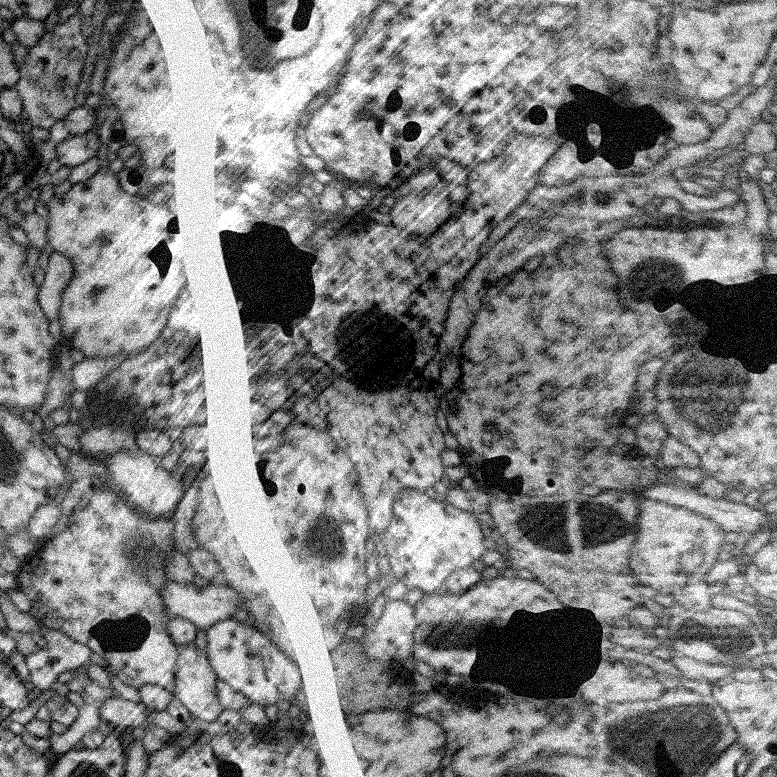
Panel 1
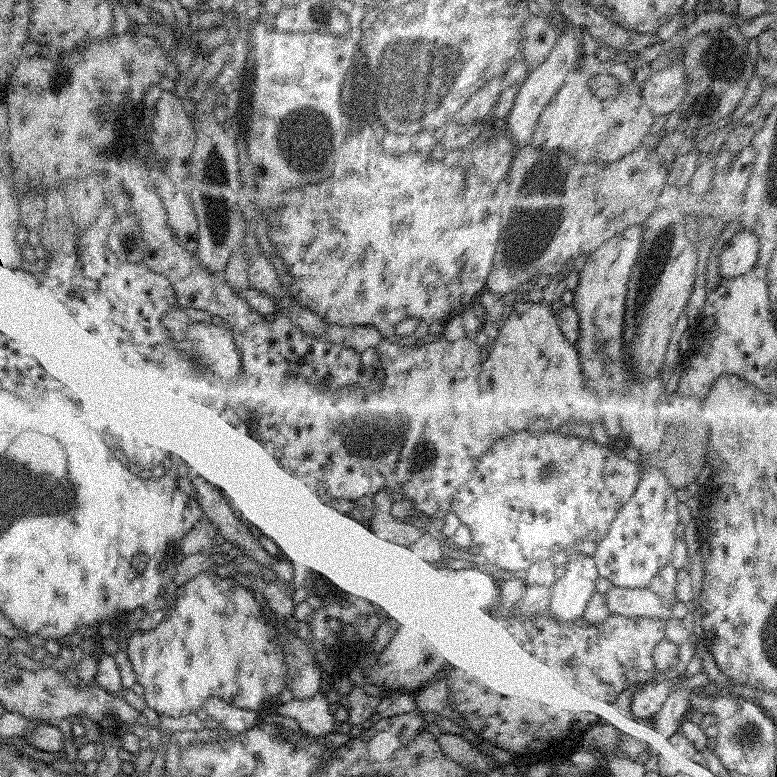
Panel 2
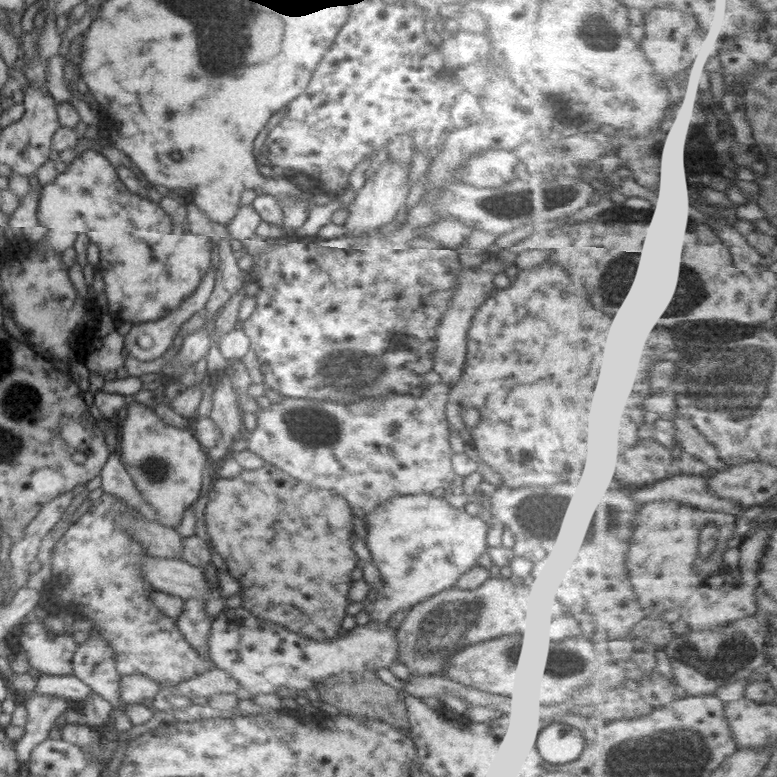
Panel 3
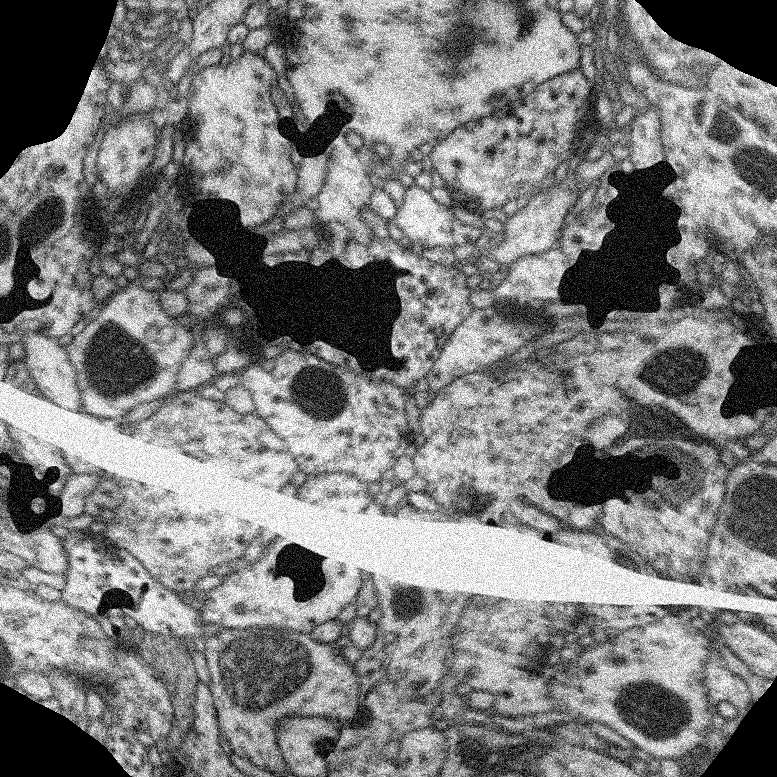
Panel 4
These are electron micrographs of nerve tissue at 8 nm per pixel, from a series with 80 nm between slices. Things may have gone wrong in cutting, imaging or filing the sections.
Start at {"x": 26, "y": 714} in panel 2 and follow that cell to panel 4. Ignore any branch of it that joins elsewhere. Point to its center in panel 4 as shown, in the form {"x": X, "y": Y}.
{"x": 210, "y": 27}

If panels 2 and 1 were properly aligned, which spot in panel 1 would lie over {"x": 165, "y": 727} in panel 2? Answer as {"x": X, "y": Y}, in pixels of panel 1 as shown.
{"x": 28, "y": 223}

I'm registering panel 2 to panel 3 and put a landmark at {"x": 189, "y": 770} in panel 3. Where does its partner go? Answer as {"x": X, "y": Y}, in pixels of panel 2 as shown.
{"x": 754, "y": 628}

